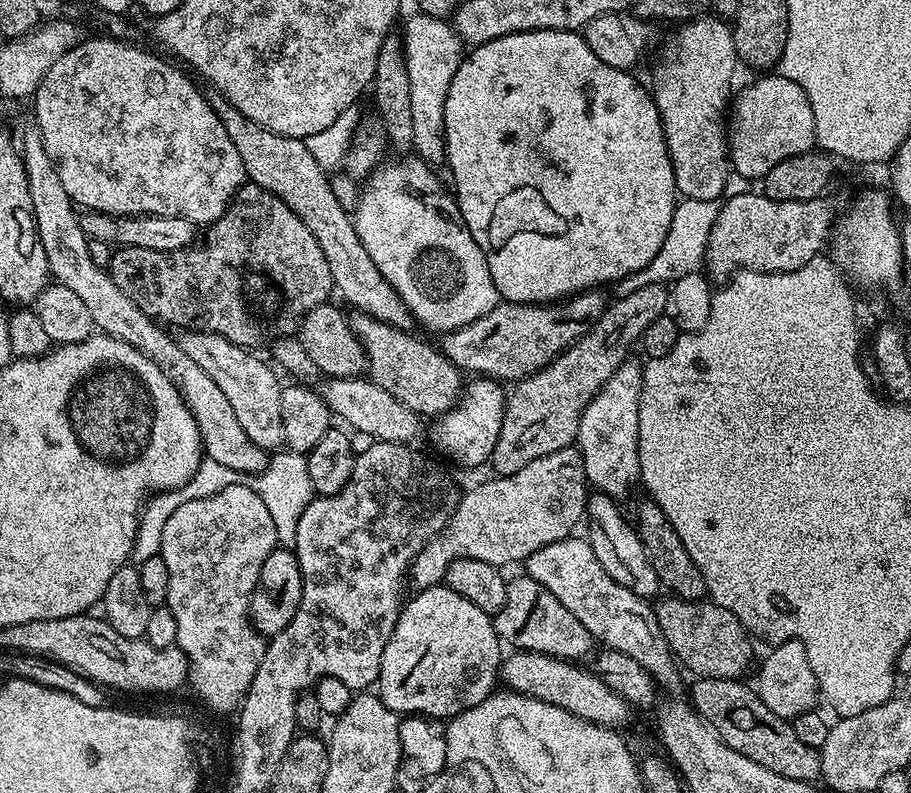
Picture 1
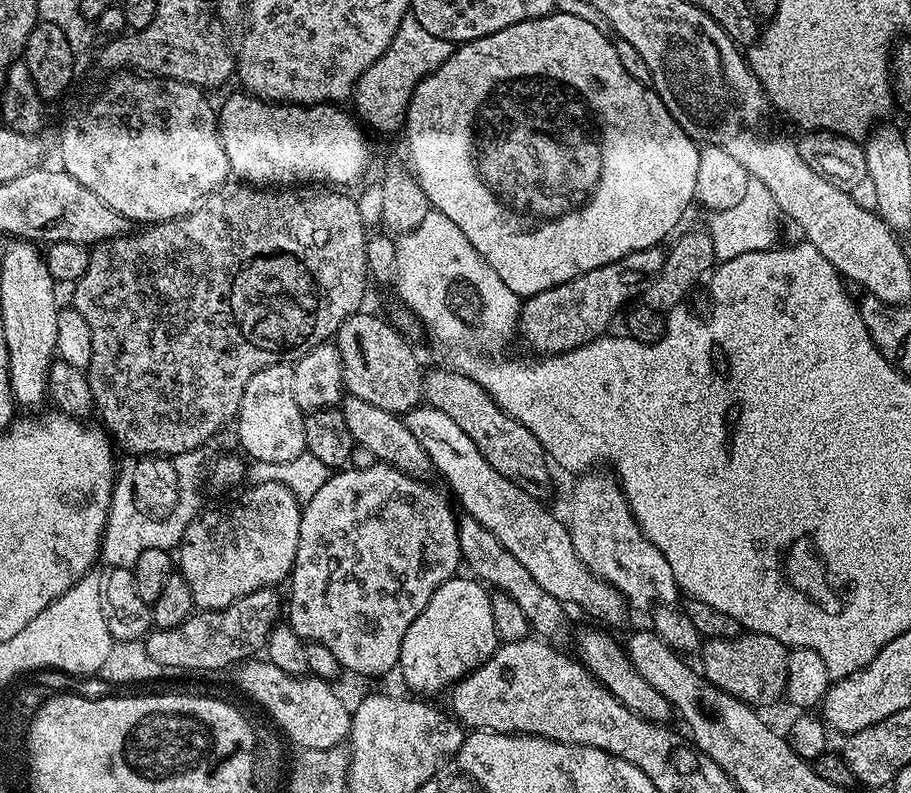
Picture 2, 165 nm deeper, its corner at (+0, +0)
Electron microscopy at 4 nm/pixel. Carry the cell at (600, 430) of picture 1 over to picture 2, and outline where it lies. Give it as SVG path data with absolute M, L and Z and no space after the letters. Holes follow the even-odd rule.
M589 470L579 477L580 480L572 488L572 513L566 516L569 532L572 533L574 550L578 558L598 578L605 580L610 586L614 586L624 595L629 609L648 608L657 606L672 606L677 603L678 589L674 570L670 570L670 562L662 558L662 550L654 546L642 534L634 514L630 510L624 491L620 488L619 479L608 470Z

